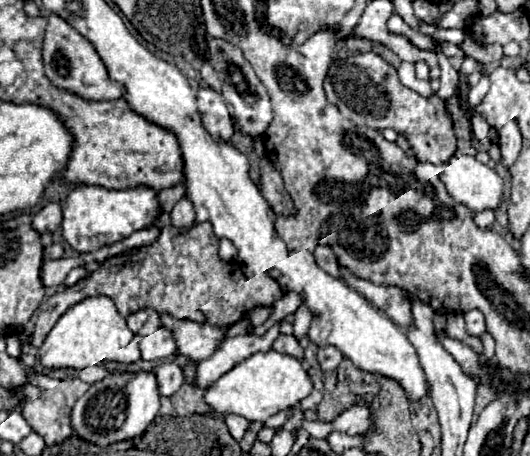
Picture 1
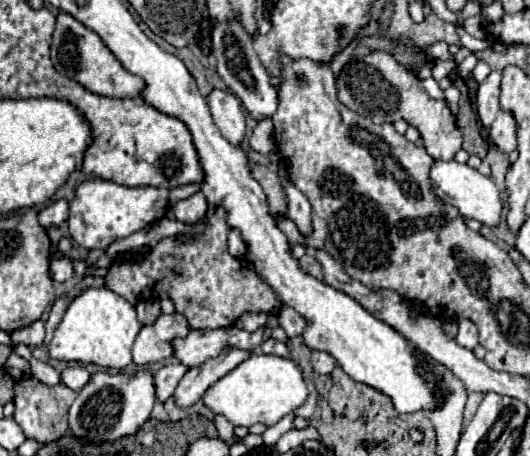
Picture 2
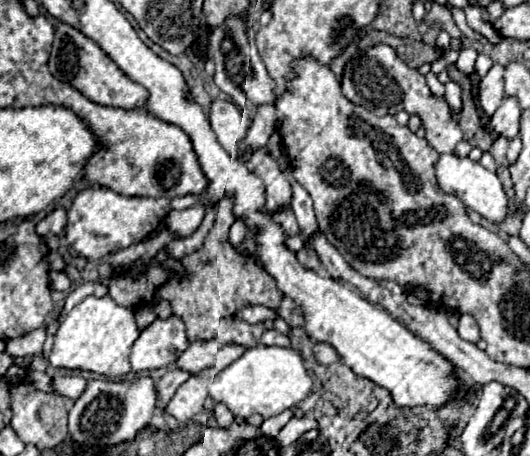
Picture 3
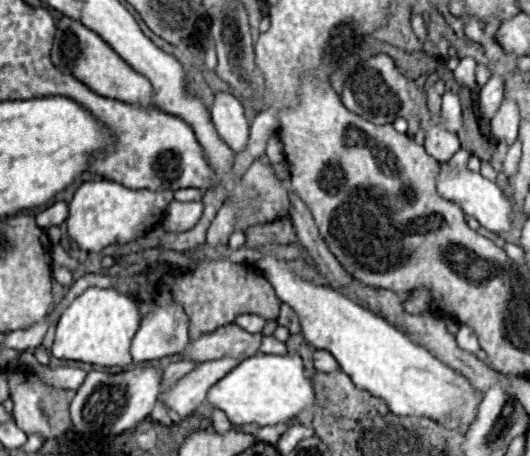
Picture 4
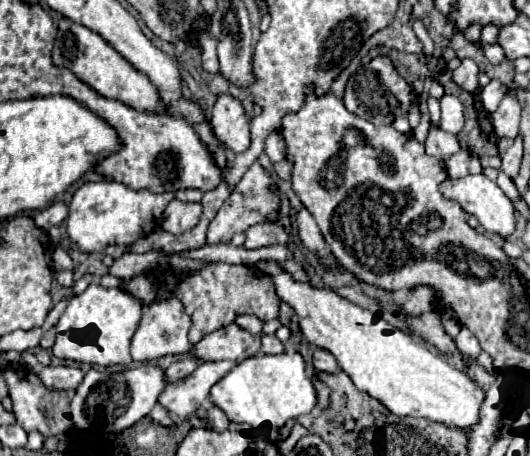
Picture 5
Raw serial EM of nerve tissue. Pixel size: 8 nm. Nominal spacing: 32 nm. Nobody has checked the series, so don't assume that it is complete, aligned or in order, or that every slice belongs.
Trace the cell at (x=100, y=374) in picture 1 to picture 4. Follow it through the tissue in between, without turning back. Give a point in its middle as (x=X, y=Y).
(x=60, y=378)

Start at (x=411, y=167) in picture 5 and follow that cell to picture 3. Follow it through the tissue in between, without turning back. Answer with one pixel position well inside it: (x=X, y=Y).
(x=373, y=185)

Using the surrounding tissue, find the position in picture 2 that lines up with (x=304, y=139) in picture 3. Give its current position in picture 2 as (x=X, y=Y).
(x=303, y=147)

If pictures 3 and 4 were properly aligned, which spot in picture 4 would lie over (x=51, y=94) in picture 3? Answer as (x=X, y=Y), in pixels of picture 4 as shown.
(x=52, y=86)

